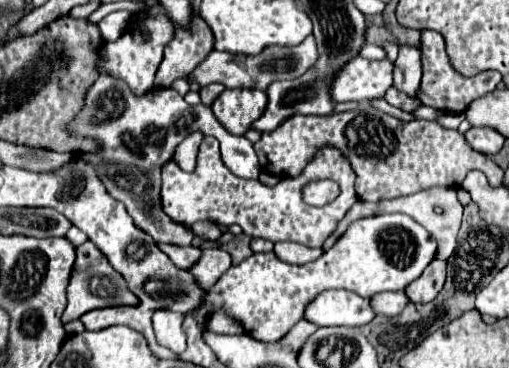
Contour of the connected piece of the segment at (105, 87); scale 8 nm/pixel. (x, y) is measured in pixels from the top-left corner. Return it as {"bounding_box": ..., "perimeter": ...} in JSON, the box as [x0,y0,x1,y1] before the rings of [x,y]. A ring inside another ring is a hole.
{"bounding_box":[68,75,260,289],"perimeter":[[[100,75],[100,79],[88,89],[86,105],[80,115],[68,125],[70,131],[94,137],[102,143],[100,153],[84,153],[82,157],[92,161],[96,167],[102,183],[106,185],[108,193],[122,201],[126,205],[126,211],[134,219],[134,223],[152,235],[156,243],[170,243],[170,245],[158,245],[176,267],[188,269],[200,259],[190,273],[200,281],[200,287],[210,289],[230,267],[230,255],[222,249],[196,249],[192,247],[192,229],[186,225],[180,225],[172,221],[162,211],[160,201],[160,187],[162,187],[162,165],[174,157],[174,149],[194,131],[202,131],[202,135],[212,135],[220,141],[220,153],[224,165],[236,175],[244,179],[258,179],[260,167],[258,157],[252,147],[252,143],[246,137],[230,135],[212,115],[210,107],[198,103],[188,105],[182,95],[174,89],[154,87],[146,95],[138,97],[134,95],[128,85],[112,75]],[[180,245],[180,247],[176,247]],[[190,245],[190,247],[186,247]],[[202,253],[202,257],[200,257]]]}

